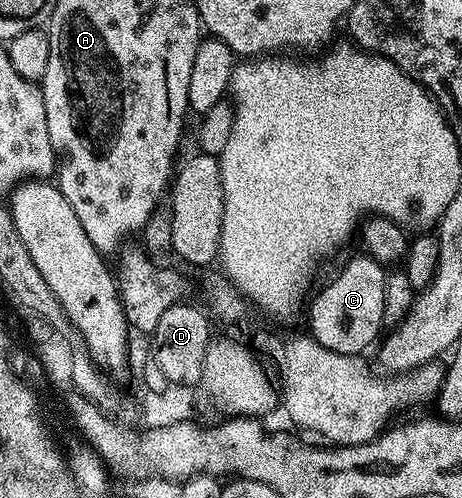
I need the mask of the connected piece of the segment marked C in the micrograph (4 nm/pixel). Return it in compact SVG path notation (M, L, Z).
M357 254L352 256L336 272L336 277L317 294L311 297L308 308L308 328L311 337L325 348L339 354L361 355L381 339L384 323L384 299L386 286L385 265L374 258Z

